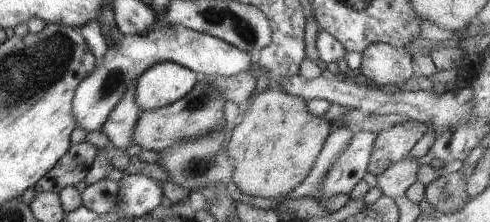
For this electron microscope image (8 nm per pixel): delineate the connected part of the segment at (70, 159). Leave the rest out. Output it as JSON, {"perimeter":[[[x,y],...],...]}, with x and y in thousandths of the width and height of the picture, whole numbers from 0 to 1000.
{"perimeter":[[[182,640],[145,644],[137,694],[131,694],[129,712],[122,712],[120,730],[65,842],[73,865],[100,860],[120,878],[133,838],[153,838],[176,802],[190,725],[198,712],[198,680],[198,658]]]}

